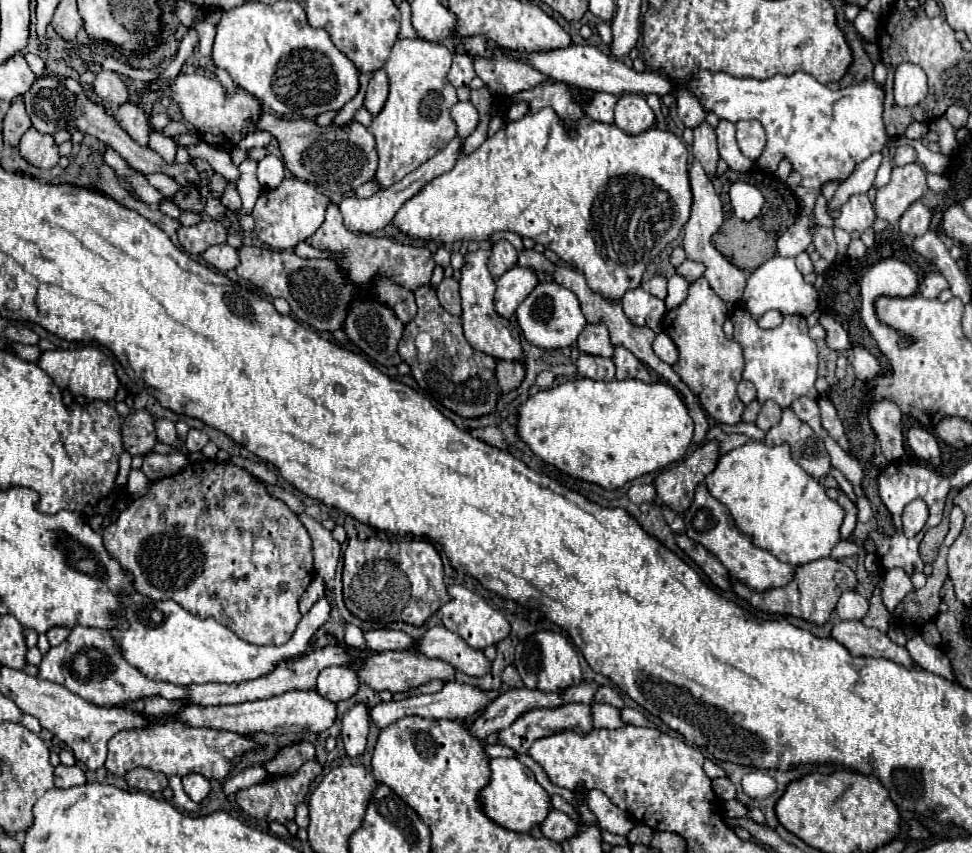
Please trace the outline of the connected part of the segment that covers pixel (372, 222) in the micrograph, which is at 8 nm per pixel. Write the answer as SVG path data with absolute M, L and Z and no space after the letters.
M456 135L456 137L454 137L444 149L440 149L430 161L426 161L424 165L420 165L416 171L412 171L410 175L406 175L402 181L394 183L392 187L388 187L388 189L384 189L384 191L380 191L380 193L376 193L376 195L372 195L372 197L368 197L368 199L344 197L342 203L340 203L340 213L342 213L342 217L344 217L346 229L352 231L352 233L356 233L356 231L360 231L360 233L376 233L376 231L382 231L382 229L394 219L394 215L398 213L398 209L400 209L410 197L418 195L420 189L422 189L424 185L428 185L432 179L436 179L436 177L448 173L448 171L456 165L456 161L458 161L460 155L462 155L462 137Z

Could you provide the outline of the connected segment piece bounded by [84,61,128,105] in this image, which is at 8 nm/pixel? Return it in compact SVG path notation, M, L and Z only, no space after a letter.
M84 61L84 63L88 71L94 75L92 89L100 99L112 105L122 105L128 101L128 91L114 71L106 71L100 63L94 63L94 61Z

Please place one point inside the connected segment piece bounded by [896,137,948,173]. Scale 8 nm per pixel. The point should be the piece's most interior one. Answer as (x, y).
(933, 162)

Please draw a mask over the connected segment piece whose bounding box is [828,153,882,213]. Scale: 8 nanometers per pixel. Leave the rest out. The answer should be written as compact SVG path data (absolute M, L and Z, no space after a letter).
M874 153L866 161L856 165L852 175L838 185L838 191L834 193L834 197L828 203L828 213L840 209L852 195L868 193L868 189L874 185L874 177L876 177L876 171L880 167L880 161L882 161L882 155Z

